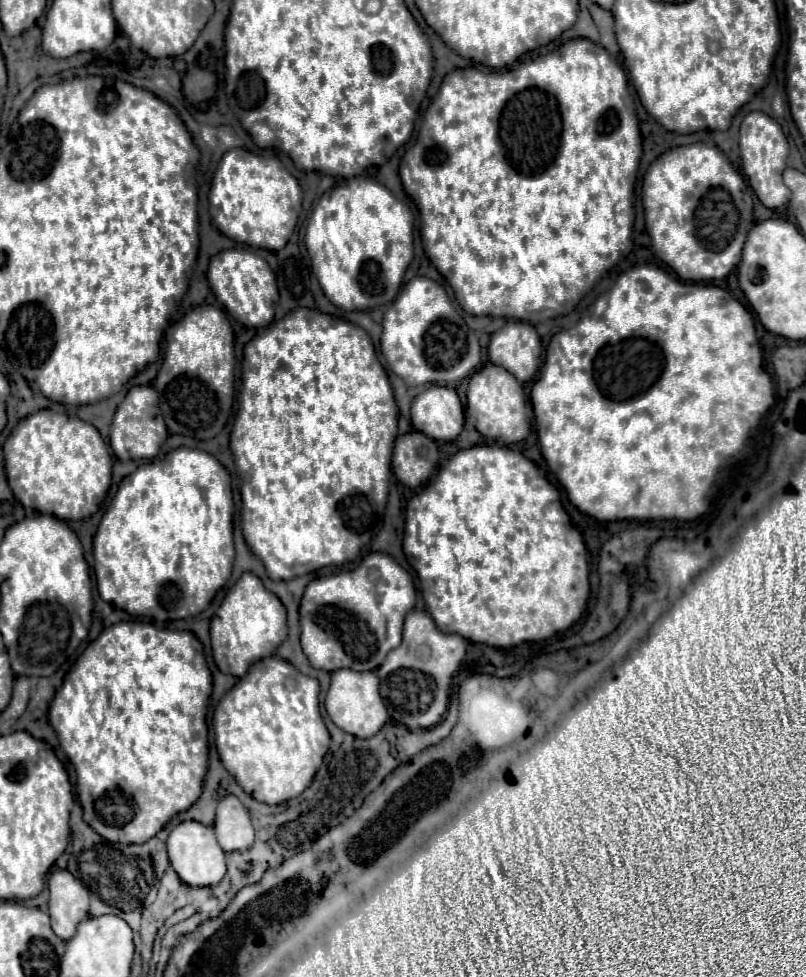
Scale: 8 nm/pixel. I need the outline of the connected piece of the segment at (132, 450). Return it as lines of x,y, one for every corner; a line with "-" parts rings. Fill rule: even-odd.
134,386
128,390
126,398
118,404
114,412
114,420
110,426
110,446
112,452
120,460
140,460
140,458
154,458
166,440
168,430
162,418
162,412
158,410
158,394
156,390
148,386

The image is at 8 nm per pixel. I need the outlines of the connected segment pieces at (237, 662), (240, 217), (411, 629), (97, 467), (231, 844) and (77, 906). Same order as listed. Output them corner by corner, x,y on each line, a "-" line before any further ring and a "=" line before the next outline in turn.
244,572
240,580
228,590
222,600
218,612
212,616
210,638
212,638
212,654
218,668
224,674
244,676
250,664
268,658
276,652
276,648
286,640
286,608
280,598
264,588
260,578
252,572
=
244,148
226,152
214,172
208,192
210,216
214,226
228,238
266,250
282,250
296,228
302,210
302,192
298,180
278,158
250,154
=
410,610
404,620
402,644
396,650
392,650
386,656
386,662
376,670
376,674
380,678
380,694
382,694
382,700
386,702
388,714
410,730
422,730
422,728
436,726
448,708
448,690
450,690
452,674
456,672
456,668
460,666
464,656
466,656
466,640
460,634
444,634
436,628
436,624
428,612
=
38,410
22,418
4,442
2,450
6,458
8,484
14,496
22,502
22,506
40,514
52,514
60,520
82,520
92,516
104,500
112,482
112,458
100,432
92,424
86,424
78,418
68,418
66,414
=
224,796
216,808
214,832
224,852
246,850
254,842
254,828
248,810
236,796
=
54,870
48,878
48,890
52,930
54,934
58,934
58,938
68,940
74,936
76,926
88,918
90,894
86,886
68,870

